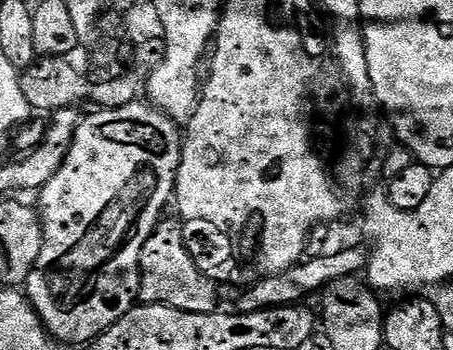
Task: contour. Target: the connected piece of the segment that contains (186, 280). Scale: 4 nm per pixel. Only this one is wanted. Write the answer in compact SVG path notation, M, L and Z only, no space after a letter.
M161 219L150 234L140 259L140 300L146 304L165 304L194 314L217 311L216 288L211 279L199 272L185 244L185 225L179 219Z

